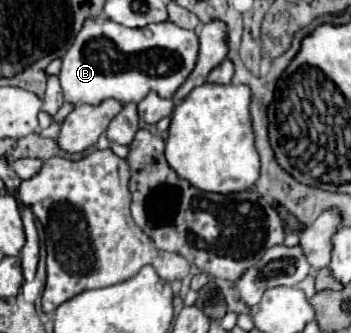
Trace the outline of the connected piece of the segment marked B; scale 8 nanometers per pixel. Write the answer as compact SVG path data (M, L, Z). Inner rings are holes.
M88 19L82 31L76 35L72 47L62 59L62 71L60 71L60 87L64 93L64 99L72 105L88 103L88 105L100 105L104 99L116 99L120 103L140 103L148 91L160 93L160 97L174 97L178 87L186 81L186 77L192 73L198 59L198 35L196 31L186 31L170 21L154 23L144 29L124 29L122 25L116 25L114 21L98 23L94 19Z

